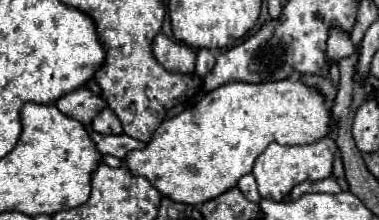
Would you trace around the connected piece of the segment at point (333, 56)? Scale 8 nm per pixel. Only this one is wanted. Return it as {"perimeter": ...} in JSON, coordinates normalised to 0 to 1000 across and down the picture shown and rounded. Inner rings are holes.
{"perimeter":[[[879,127],[873,164],[863,182],[863,255],[868,255],[868,273],[889,282],[889,273],[900,273],[910,255],[926,255],[926,236],[937,236],[937,209],[931,209],[926,173],[905,136]]]}

